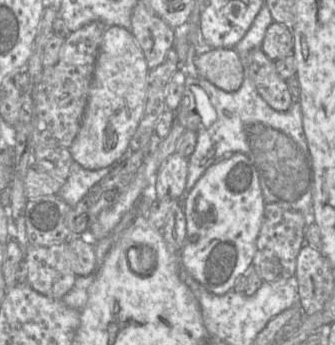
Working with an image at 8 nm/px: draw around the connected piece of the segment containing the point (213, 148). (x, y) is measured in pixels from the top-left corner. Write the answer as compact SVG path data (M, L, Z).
M200 75L198 81L198 88L206 93L216 111L217 120L208 128L200 122L196 147L188 158L185 194L192 190L211 165L233 153L242 153L249 158L258 174L265 204L274 203L300 212L306 226L314 223L314 173L303 129L300 102L293 99L287 111L278 112L261 98L250 77L245 77L240 88L234 92L225 92Z

